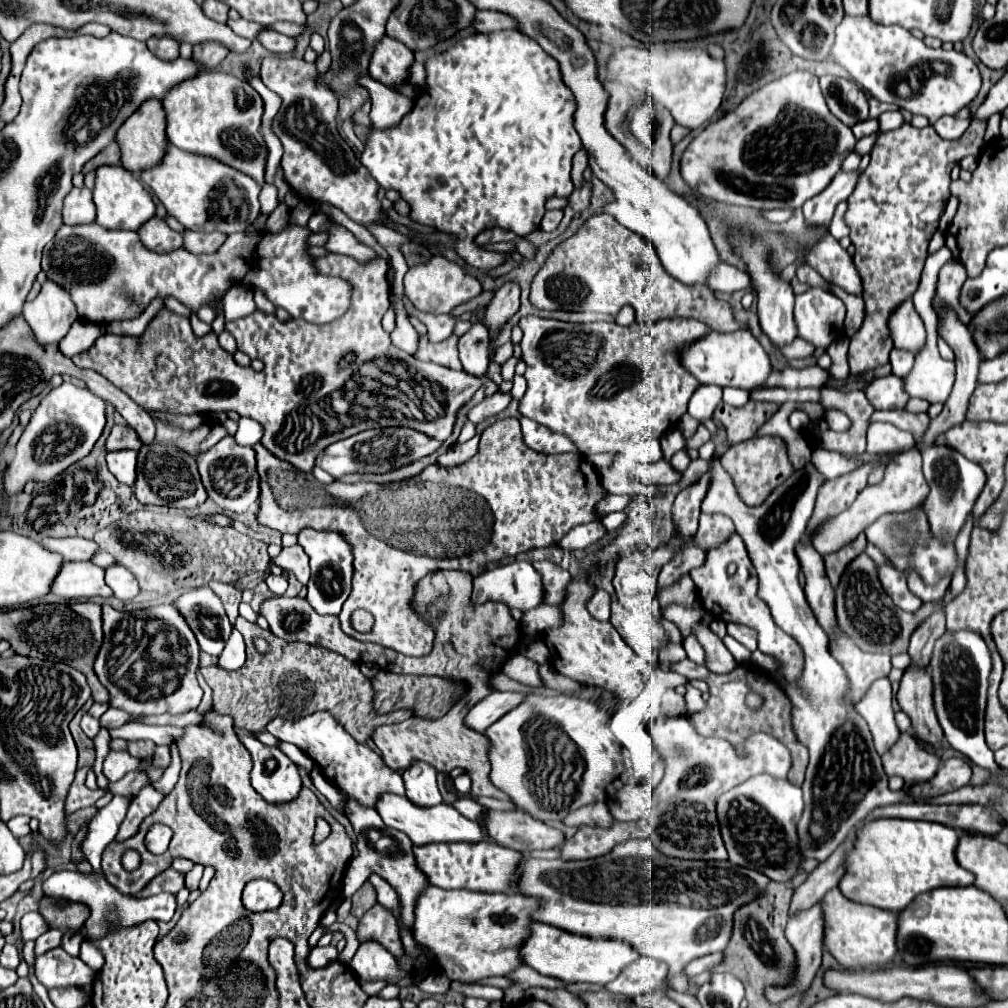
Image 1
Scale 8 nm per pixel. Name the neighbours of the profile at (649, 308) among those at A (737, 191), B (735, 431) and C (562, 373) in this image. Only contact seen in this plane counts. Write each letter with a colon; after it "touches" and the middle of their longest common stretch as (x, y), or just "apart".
A: apart
B: apart
C: touches (693, 317)

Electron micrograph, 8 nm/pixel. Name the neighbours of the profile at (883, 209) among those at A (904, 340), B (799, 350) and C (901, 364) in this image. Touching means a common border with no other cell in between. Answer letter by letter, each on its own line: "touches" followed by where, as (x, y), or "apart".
A: touches (889, 320)
B: apart
C: touches (889, 354)

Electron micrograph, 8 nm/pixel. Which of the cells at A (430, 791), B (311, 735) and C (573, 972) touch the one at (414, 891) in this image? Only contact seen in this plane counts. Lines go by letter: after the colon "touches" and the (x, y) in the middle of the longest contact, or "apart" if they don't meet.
A: apart
B: touches (359, 803)
C: apart

